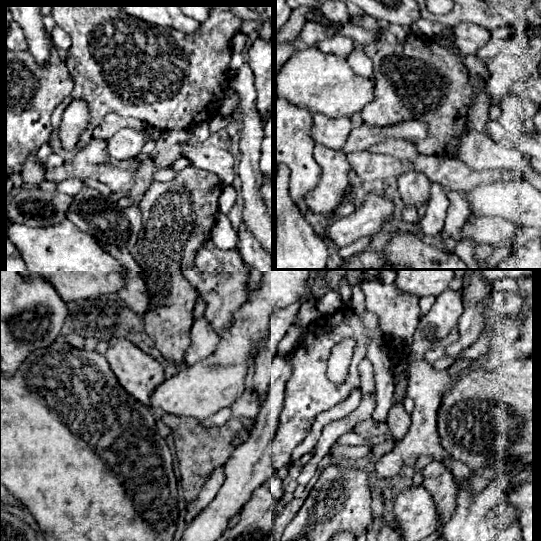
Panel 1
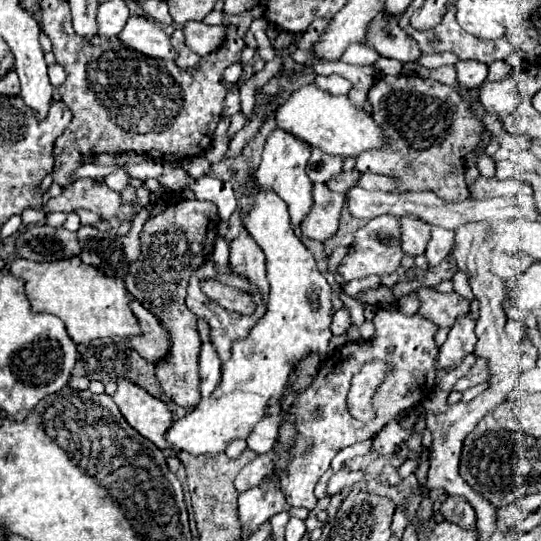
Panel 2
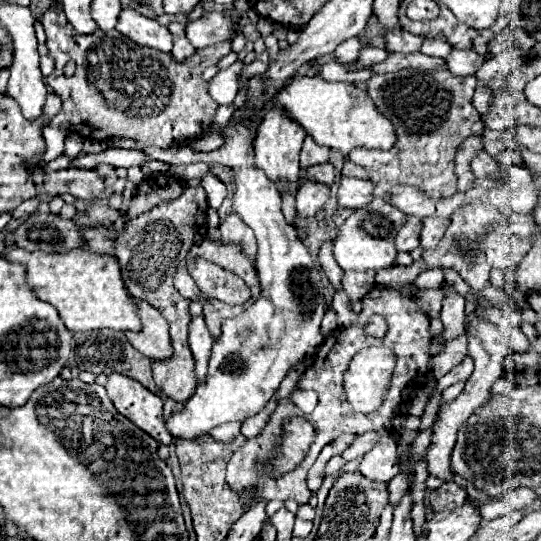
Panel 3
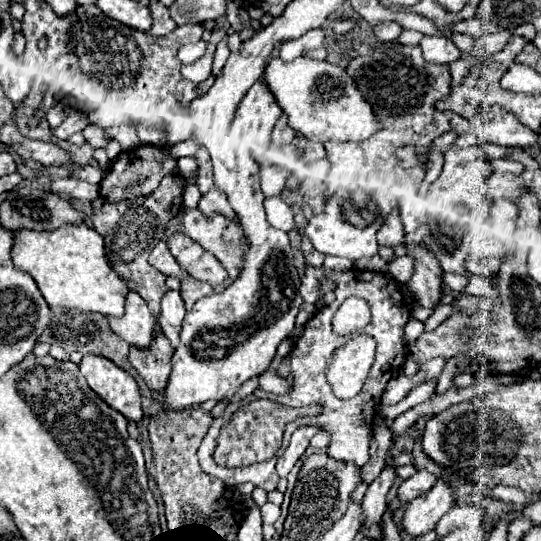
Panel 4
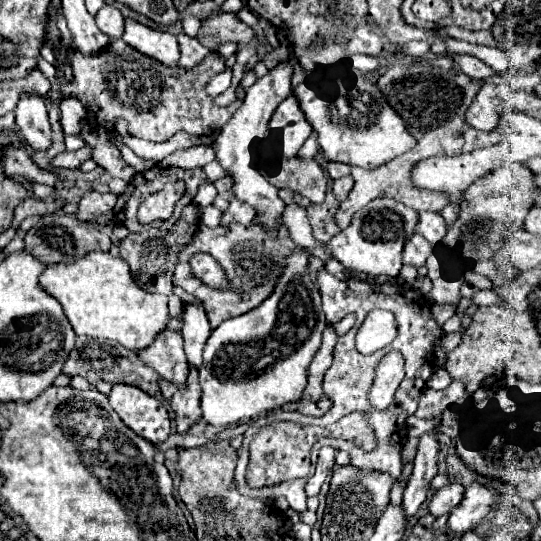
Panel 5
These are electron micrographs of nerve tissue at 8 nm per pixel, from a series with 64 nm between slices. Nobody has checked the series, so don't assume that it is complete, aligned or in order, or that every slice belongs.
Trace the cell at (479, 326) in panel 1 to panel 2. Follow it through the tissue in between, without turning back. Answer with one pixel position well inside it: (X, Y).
(480, 374)

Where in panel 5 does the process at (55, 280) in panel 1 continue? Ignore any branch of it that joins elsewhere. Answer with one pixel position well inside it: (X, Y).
(98, 293)

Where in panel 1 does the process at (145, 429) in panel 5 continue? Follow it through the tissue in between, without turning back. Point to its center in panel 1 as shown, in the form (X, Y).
(140, 373)

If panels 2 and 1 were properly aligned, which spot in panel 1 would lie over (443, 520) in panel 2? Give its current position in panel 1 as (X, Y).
(423, 488)

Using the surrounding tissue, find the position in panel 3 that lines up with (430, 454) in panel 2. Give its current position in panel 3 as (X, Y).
(421, 443)

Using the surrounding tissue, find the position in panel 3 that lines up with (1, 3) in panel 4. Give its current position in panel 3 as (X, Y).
(24, 35)

